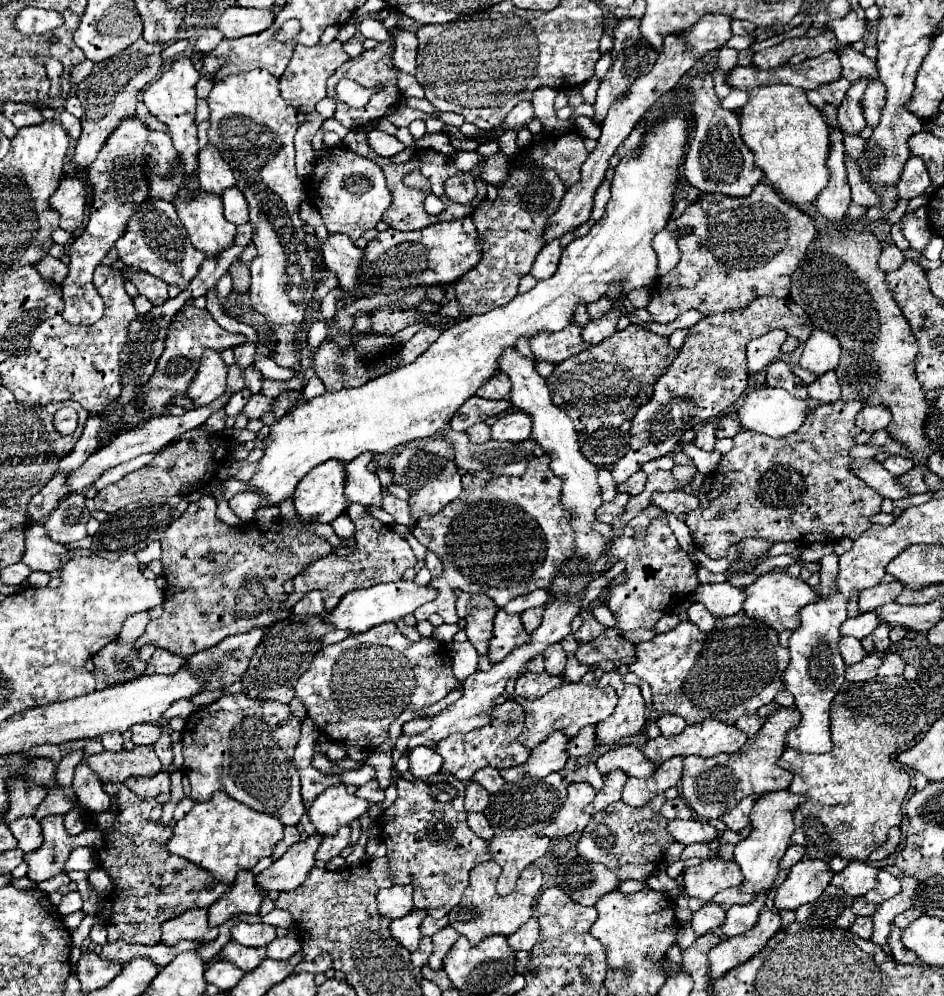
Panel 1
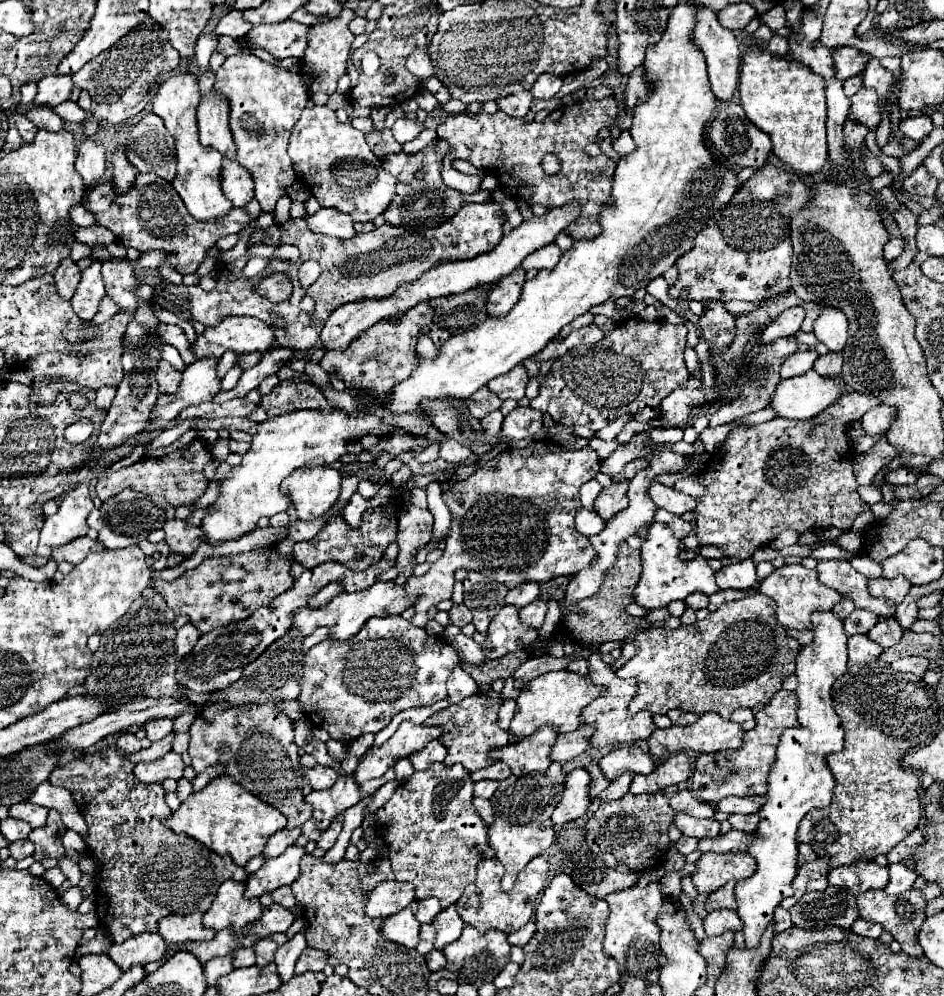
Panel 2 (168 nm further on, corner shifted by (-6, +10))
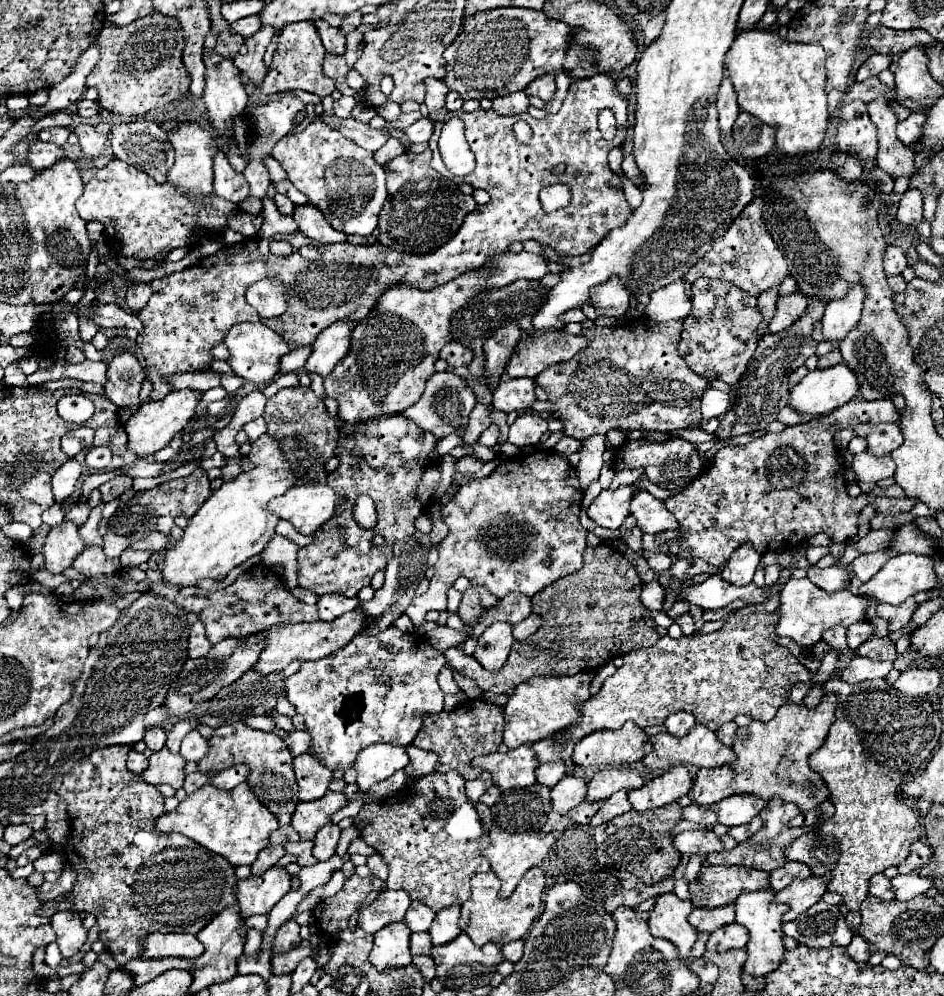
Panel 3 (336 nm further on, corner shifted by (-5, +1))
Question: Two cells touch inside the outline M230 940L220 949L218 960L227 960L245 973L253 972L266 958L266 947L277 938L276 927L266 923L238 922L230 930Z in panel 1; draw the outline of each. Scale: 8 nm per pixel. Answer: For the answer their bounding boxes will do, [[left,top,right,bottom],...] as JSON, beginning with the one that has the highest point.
[[230,922,277,947],[218,940,266,973]]

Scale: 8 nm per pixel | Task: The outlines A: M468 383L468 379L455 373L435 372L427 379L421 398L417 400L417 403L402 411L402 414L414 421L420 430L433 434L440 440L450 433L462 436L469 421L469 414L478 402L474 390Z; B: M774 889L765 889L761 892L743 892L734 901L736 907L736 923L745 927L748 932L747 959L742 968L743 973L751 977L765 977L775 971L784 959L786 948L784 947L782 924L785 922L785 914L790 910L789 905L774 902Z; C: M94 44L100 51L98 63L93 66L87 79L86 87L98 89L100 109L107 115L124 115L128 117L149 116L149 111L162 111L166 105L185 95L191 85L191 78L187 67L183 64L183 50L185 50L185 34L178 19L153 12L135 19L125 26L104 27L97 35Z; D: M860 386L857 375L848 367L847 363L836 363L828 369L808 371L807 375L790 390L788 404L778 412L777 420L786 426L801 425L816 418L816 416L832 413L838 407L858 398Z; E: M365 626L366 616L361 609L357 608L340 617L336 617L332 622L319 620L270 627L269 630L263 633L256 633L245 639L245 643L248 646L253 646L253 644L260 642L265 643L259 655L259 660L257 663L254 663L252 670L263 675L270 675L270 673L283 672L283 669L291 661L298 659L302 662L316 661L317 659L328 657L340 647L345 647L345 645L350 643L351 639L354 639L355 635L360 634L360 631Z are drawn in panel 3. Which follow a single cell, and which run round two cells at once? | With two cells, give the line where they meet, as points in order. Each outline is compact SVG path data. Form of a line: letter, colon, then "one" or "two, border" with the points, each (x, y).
A: one
B: one
C: one
D: two, border (787, 404), (800, 413), (816, 415)
E: one

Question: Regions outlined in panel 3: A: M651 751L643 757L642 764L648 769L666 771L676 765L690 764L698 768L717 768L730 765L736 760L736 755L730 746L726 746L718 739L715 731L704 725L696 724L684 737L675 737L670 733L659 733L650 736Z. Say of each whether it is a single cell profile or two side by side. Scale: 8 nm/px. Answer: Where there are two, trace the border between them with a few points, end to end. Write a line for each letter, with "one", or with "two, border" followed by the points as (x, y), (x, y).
A: one

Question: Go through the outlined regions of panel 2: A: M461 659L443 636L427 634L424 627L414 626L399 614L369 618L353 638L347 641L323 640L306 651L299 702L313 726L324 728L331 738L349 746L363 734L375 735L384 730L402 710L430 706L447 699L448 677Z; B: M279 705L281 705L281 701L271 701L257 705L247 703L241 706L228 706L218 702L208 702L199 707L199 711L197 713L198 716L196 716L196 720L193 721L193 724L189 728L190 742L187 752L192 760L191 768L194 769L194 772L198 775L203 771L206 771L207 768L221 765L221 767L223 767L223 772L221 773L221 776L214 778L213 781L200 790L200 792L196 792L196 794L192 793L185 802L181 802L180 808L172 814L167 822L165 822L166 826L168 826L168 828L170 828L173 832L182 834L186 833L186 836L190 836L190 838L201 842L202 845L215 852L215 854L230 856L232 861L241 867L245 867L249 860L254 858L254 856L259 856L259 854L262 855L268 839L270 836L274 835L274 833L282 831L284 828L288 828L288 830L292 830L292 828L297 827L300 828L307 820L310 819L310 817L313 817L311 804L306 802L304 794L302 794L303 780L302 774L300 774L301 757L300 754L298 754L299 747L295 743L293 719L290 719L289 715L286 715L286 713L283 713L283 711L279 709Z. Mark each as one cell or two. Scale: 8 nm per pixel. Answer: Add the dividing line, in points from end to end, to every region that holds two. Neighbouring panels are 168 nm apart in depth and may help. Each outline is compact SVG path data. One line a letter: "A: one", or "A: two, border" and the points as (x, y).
A: one
B: two, border (221, 776), (231, 777), (245, 789), (273, 805), (285, 818), (286, 827)

